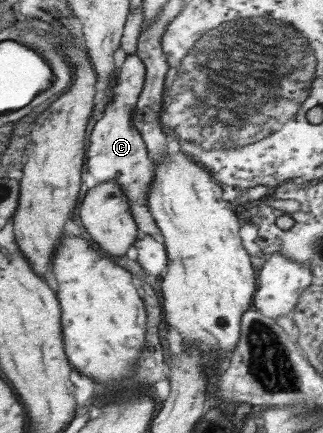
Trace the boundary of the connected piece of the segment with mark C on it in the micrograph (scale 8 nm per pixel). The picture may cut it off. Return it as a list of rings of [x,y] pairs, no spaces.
[[[137,54],[122,56],[121,73],[117,77],[117,85],[113,87],[113,101],[101,119],[95,120],[90,131],[89,167],[87,172],[93,175],[98,183],[117,181],[119,187],[129,195],[133,215],[136,216],[141,234],[153,235],[159,243],[165,243],[161,228],[149,210],[149,191],[152,190],[156,178],[156,163],[148,151],[144,136],[134,123],[137,103],[145,89],[148,68],[144,60]]]

